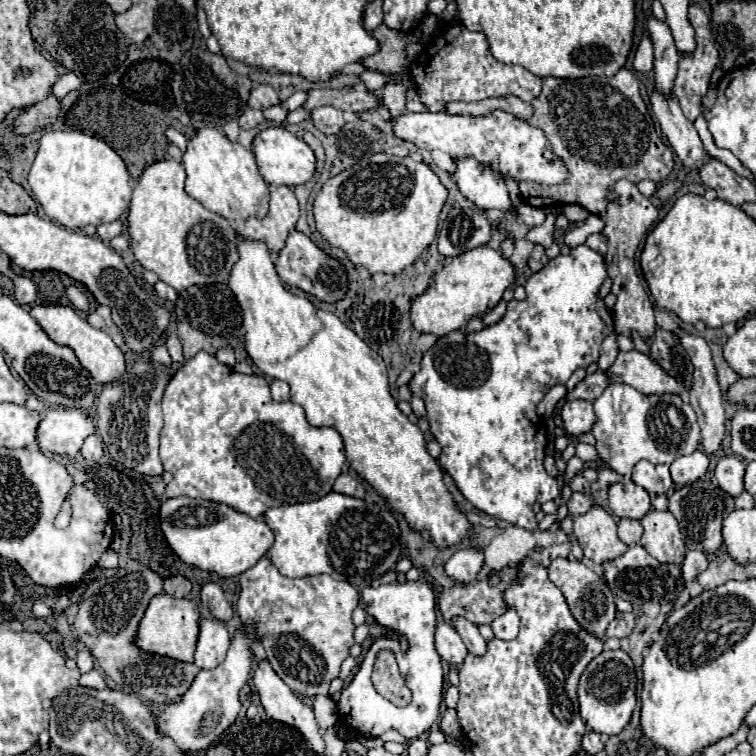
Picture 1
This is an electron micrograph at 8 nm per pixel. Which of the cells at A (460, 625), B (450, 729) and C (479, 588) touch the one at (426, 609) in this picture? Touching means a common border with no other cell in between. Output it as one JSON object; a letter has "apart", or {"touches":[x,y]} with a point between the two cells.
{"A":"apart","B":{"touches":[439,716]},"C":{"touches":[436,607]}}

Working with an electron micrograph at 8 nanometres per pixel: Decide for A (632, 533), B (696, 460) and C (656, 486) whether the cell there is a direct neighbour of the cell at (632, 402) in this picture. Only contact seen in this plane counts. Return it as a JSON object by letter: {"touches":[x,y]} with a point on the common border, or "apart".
{"A":"apart","B":{"touches":[683,455]},"C":{"touches":[649,462]}}

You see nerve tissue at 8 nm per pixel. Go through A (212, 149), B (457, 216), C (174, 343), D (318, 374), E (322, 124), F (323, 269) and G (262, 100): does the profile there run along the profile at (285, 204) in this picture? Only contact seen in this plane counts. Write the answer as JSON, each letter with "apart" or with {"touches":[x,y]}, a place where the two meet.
{"A":{"touches":[267,211]},"B":"apart","C":"apart","D":{"touches":[260,241]},"E":"apart","F":{"touches":[285,243]},"G":"apart"}

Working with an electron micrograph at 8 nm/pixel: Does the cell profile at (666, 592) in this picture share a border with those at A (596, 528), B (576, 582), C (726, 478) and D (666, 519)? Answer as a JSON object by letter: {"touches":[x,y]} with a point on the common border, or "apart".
{"A":{"touches":[615,557]},"B":{"touches":[607,587]},"C":"apart","D":{"touches":[656,558]}}

